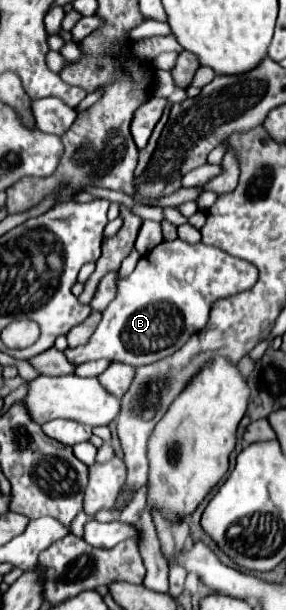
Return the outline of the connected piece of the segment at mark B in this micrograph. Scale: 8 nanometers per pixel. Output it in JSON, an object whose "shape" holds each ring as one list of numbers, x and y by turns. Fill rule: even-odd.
{"shape":[[180,238,172,242,162,242,152,252,148,252,146,256,138,260,134,272,126,280,118,278,118,296,102,312,102,320,98,328,94,330,90,342,78,348,66,348,64,356,68,358,68,362,76,366,88,360,98,360,98,358,104,358,110,362,124,362,130,366,152,364,160,358,174,354,180,346,186,344,186,340,192,334,196,334,198,330,206,326,212,302,220,298,228,298,236,292,248,290,256,284,256,280,258,280,258,272,250,262,228,256,226,252,220,252,218,248,206,246,202,242,186,244]]}

